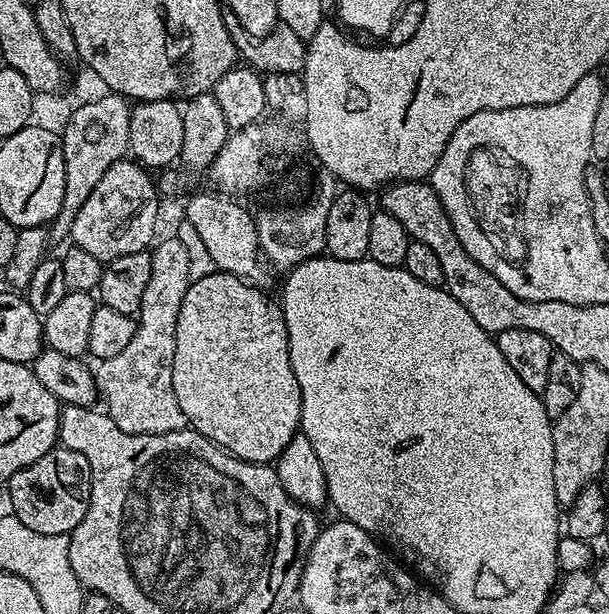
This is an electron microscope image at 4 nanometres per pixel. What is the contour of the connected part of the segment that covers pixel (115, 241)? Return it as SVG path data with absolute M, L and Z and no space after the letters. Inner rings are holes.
M135 159L114 163L110 171L102 175L102 183L94 187L90 199L82 203L82 211L78 211L78 219L74 219L71 244L105 263L148 249L157 236L156 220L160 217L162 200L157 182L148 173L151 172Z

